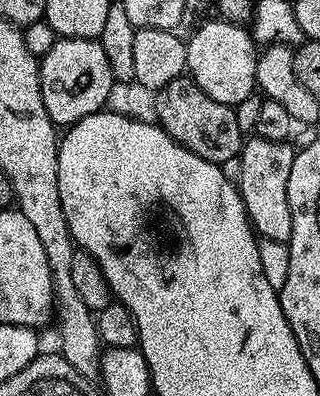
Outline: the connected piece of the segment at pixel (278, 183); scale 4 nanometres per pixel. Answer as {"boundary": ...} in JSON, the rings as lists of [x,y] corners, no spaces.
{"boundary":[[[252,135],[239,153],[237,187],[245,202],[247,219],[251,227],[264,240],[287,244],[293,230],[293,214],[289,210],[289,170],[293,170],[293,158],[297,151],[294,143],[282,140],[269,142]]]}

